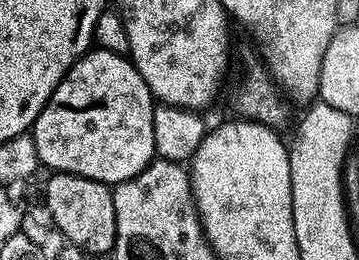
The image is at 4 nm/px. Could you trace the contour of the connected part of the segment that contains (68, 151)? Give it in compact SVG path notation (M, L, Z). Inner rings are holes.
M96 48L90 49L81 55L71 69L66 72L65 79L55 88L55 92L49 97L49 102L39 112L39 116L35 119L31 127L31 135L35 144L35 152L38 153L38 160L42 167L50 166L48 169L53 172L63 174L78 174L84 178L90 178L96 182L104 182L106 184L116 184L118 182L126 182L136 176L139 171L145 169L155 158L155 132L152 130L153 110L155 107L154 94L149 91L148 84L143 80L143 76L133 67L132 61L124 54L116 54L115 52L107 52Z

